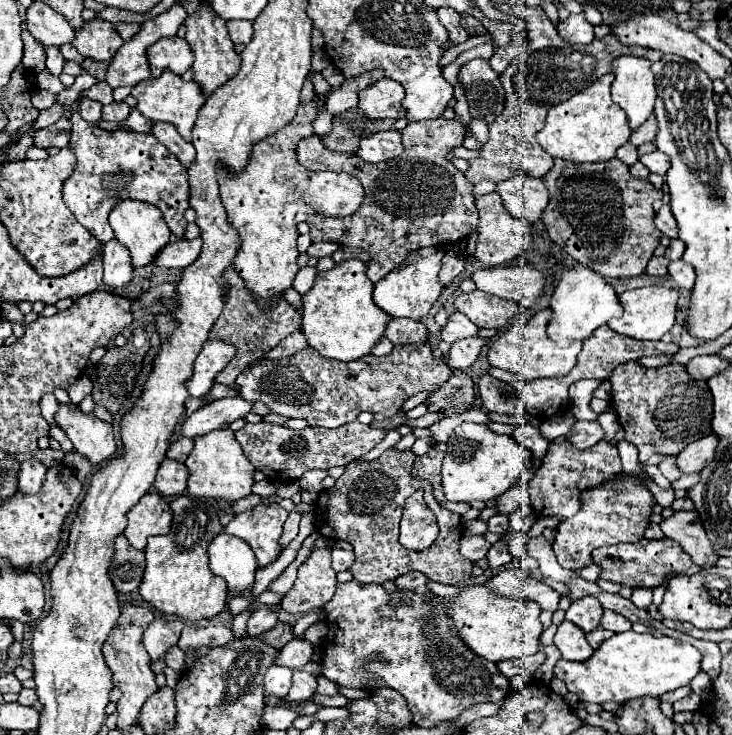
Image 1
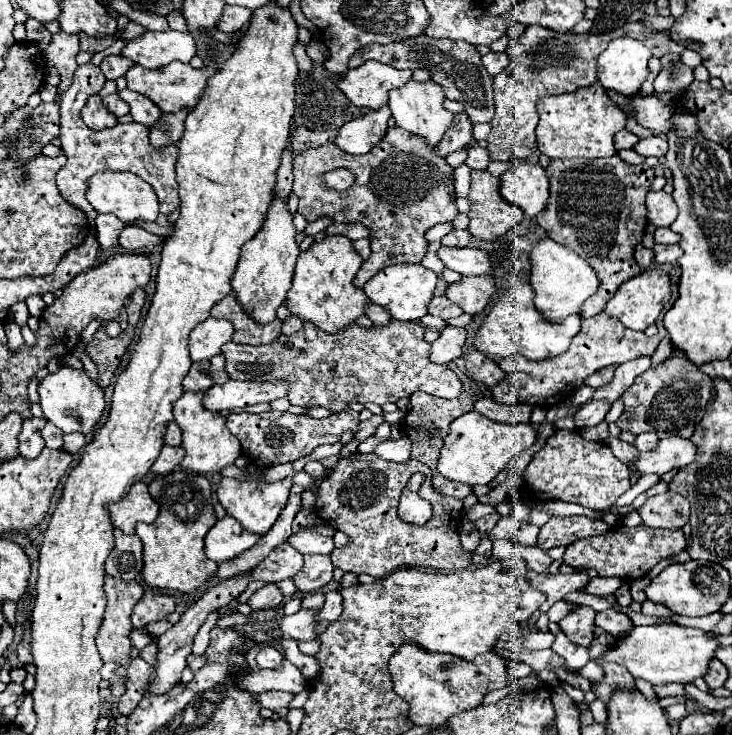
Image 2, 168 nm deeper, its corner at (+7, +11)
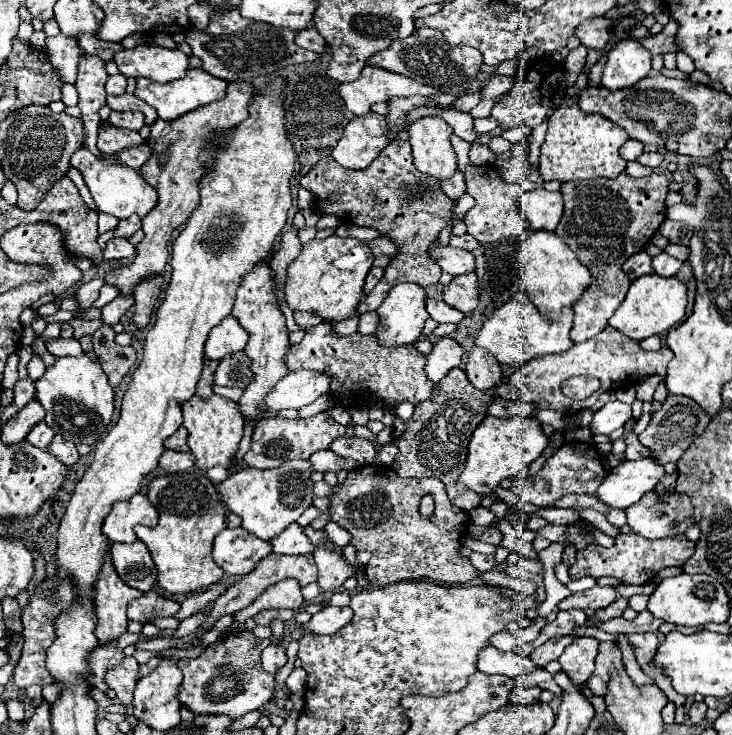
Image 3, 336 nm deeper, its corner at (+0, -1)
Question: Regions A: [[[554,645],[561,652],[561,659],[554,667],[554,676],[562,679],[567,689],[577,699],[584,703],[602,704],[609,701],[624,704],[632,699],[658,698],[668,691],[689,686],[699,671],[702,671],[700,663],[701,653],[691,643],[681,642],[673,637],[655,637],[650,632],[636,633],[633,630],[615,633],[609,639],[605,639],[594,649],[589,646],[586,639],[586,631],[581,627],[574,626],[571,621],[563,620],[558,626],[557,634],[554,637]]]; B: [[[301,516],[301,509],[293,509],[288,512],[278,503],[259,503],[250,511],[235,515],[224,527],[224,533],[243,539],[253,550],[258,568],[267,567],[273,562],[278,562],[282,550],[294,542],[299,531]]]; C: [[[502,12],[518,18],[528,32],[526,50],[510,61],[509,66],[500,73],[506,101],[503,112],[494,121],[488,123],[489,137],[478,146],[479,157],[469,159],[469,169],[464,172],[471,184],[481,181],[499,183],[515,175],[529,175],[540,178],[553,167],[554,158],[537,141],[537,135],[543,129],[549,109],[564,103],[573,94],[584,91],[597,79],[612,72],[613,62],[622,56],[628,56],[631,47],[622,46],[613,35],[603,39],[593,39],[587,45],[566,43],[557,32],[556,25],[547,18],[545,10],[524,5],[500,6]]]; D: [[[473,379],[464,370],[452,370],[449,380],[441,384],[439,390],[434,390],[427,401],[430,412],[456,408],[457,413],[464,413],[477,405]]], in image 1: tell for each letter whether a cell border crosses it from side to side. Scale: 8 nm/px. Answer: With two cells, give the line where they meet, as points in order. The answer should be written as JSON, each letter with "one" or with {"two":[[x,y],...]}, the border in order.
{"A":{"two":[[593,650],[584,660],[574,661],[561,658]]},"B":{"two":[[289,512],[284,521],[279,540],[283,548]]},"C":"one","D":"one"}

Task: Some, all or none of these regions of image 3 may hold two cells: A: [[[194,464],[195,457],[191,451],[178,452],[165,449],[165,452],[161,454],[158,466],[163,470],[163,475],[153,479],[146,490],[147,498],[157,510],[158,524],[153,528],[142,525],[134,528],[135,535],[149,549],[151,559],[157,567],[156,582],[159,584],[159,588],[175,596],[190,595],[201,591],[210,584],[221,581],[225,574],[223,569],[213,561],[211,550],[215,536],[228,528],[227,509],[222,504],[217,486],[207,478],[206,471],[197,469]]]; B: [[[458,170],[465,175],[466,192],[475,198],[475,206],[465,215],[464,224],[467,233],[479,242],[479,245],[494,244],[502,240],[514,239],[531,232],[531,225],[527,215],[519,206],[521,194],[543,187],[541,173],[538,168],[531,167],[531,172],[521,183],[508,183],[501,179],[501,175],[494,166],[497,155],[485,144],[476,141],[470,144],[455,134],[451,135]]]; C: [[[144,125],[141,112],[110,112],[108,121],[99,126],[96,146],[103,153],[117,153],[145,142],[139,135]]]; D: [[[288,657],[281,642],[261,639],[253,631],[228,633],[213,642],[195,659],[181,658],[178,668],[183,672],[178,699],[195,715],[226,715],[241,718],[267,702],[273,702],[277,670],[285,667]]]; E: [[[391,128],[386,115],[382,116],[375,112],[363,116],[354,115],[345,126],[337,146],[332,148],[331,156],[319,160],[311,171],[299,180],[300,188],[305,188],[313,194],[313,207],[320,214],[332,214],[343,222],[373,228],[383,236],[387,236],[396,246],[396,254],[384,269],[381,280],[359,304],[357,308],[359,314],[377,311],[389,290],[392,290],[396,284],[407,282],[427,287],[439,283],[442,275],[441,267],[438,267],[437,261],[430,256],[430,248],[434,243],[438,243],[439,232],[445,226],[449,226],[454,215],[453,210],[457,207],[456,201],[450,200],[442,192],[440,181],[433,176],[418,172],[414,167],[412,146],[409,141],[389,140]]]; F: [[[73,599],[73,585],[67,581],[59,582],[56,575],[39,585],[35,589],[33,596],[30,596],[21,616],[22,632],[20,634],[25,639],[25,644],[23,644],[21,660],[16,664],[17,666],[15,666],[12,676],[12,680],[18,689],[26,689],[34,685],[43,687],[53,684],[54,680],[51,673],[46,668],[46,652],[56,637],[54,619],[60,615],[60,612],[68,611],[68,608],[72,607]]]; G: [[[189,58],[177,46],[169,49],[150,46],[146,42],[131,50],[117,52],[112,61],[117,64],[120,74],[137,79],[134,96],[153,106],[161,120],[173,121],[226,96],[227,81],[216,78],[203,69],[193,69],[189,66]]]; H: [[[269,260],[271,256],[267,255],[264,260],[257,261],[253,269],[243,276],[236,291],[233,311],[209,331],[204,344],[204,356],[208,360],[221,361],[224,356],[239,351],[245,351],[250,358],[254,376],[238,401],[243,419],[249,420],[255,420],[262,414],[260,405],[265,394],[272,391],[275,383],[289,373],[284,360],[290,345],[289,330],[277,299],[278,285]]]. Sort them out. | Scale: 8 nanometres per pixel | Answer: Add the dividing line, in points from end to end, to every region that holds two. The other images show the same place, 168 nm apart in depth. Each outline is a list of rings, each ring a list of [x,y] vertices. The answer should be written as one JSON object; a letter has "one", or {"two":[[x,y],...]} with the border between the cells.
{"A":{"two":[[193,467],[184,471],[163,474]]},"B":{"two":[[472,144],[467,153],[468,158],[478,165],[493,165]]},"C":{"two":[[107,121],[114,126],[137,131]]},"D":{"two":[[273,641],[260,652],[259,656],[261,667],[273,675]]},"E":{"two":[[390,141],[368,165],[361,169],[344,167],[331,155]]},"F":"one","G":{"two":[[190,67],[184,76],[166,82],[157,82],[142,76],[136,78]]},"H":{"two":[[230,315],[246,331],[248,337],[244,350]]}}

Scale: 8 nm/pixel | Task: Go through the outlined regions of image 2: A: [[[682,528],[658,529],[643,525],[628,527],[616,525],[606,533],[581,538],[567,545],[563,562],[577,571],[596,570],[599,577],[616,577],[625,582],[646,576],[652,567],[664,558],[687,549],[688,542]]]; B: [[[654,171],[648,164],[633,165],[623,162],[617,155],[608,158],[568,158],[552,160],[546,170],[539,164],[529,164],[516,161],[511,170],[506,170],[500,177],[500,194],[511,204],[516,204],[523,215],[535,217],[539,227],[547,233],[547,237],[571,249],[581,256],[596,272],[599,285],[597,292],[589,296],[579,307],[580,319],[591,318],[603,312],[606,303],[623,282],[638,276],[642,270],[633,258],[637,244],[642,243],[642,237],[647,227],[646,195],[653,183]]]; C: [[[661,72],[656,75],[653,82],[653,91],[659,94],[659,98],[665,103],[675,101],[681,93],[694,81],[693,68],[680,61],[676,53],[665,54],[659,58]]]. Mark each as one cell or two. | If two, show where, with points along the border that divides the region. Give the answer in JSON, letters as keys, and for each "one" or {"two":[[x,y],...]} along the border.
{"A":"one","B":{"two":[[545,170],[549,181],[547,202],[534,216]]},"C":"one"}

